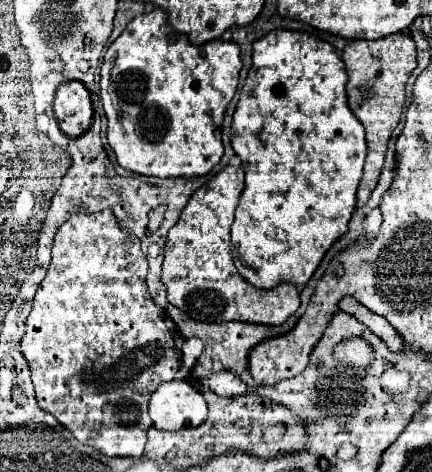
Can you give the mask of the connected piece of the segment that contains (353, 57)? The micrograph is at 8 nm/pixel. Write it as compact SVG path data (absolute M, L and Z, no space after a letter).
M394 33L376 41L356 39L346 45L342 53L342 61L348 73L348 85L346 85L348 105L366 129L368 155L364 163L364 175L358 185L358 205L364 205L378 183L388 139L402 117L404 87L410 73L416 67L416 45L408 33Z

